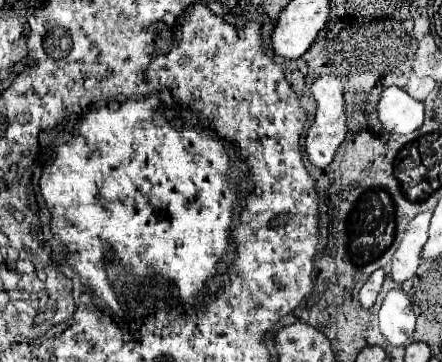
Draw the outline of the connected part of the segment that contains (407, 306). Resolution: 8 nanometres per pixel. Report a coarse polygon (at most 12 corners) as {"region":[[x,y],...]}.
{"region":[[403,288],[387,292],[381,334],[393,346],[413,336],[413,304]]}

